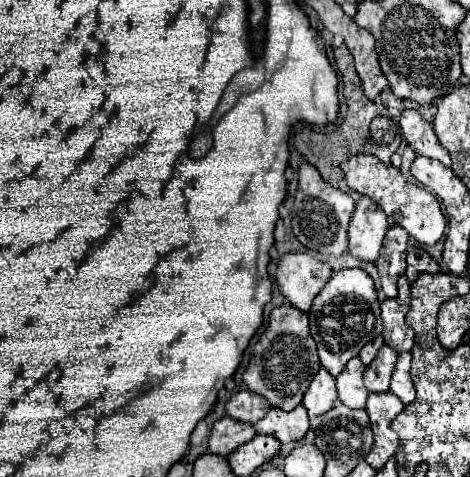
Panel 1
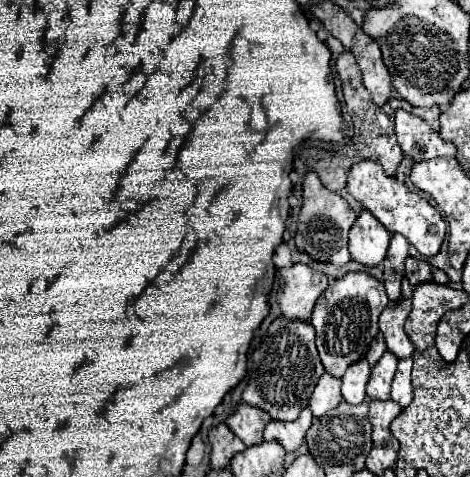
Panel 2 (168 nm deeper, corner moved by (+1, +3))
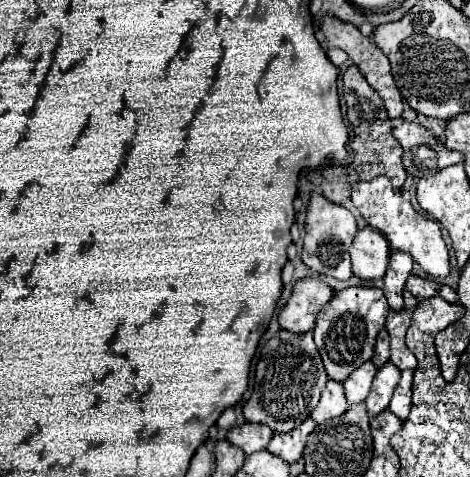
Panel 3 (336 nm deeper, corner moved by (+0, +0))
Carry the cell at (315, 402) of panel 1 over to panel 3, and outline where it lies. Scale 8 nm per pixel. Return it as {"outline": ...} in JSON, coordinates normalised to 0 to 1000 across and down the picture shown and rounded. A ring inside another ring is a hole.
{"outline":[[[698,797],[694,813],[685,818],[681,826],[681,843],[677,851],[664,860],[664,876],[668,885],[689,885],[689,881],[702,881],[702,876],[719,876],[723,868],[732,868],[740,860],[740,843],[732,834],[732,813],[728,805],[711,801],[711,797]]]}

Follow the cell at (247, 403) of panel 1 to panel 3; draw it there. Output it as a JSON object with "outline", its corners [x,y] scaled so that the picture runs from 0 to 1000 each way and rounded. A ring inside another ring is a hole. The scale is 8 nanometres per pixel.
{"outline":[[[523,885],[519,893],[485,901],[481,922],[489,922],[498,935],[515,939],[523,956],[532,956],[540,948],[566,943],[566,935],[570,935],[570,927],[574,927],[579,914],[583,914],[583,906],[566,889]]]}

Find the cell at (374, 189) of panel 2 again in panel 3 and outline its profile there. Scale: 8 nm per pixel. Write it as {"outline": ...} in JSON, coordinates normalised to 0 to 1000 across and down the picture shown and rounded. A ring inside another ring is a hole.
{"outline":[[[804,369],[804,373],[787,377],[787,382],[757,382],[749,390],[749,411],[745,415],[749,415],[749,428],[757,432],[757,440],[779,461],[779,470],[800,478],[813,495],[821,495],[834,524],[851,524],[851,528],[872,532],[872,520],[877,520],[872,537],[881,541],[881,549],[894,553],[894,562],[906,574],[928,579],[928,583],[949,583],[957,574],[953,520],[949,520],[949,507],[940,499],[936,470],[923,465],[923,461],[911,461],[906,453],[894,453],[877,436],[872,423],[855,419],[855,411],[834,398],[830,373]]]}

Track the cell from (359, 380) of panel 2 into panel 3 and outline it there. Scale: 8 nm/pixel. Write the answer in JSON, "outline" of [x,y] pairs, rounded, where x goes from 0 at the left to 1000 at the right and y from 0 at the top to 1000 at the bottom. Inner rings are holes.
{"outline":[[[779,759],[740,788],[740,797],[732,801],[740,847],[766,847],[779,839],[796,784],[800,784],[800,767],[791,759]]]}

